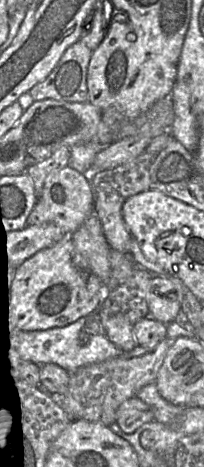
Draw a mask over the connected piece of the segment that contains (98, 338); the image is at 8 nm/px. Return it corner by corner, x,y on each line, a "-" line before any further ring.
87,316
81,317
75,322
64,327
53,327
46,330
21,332
21,352
26,362
37,364
54,363
68,373
81,366
99,363
119,356
123,351
112,343
106,335
91,335
87,344
79,341
79,333
83,329

